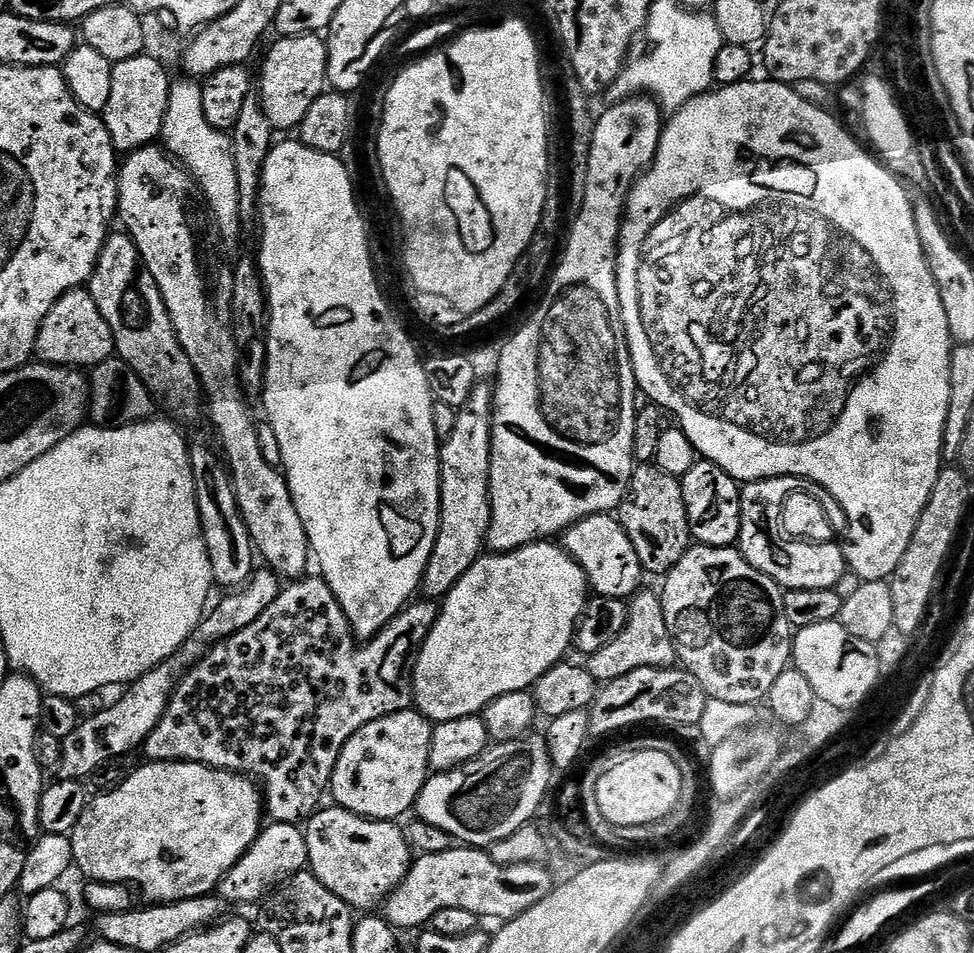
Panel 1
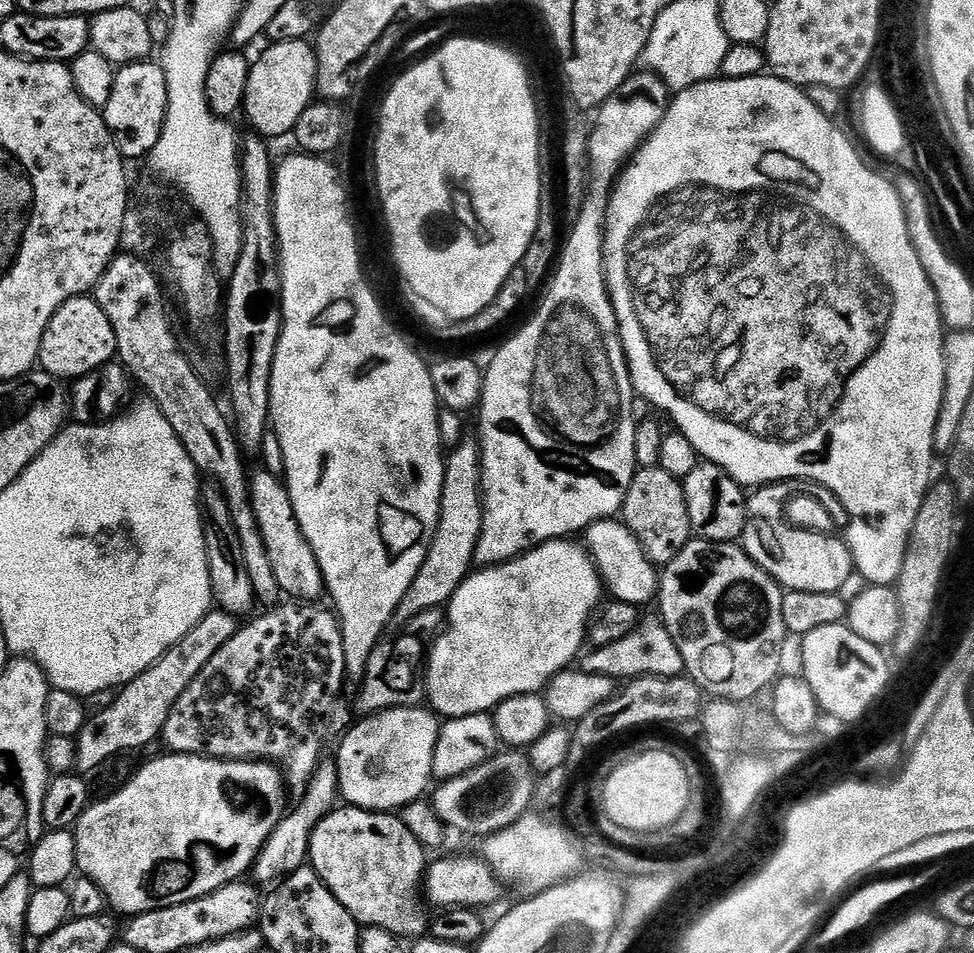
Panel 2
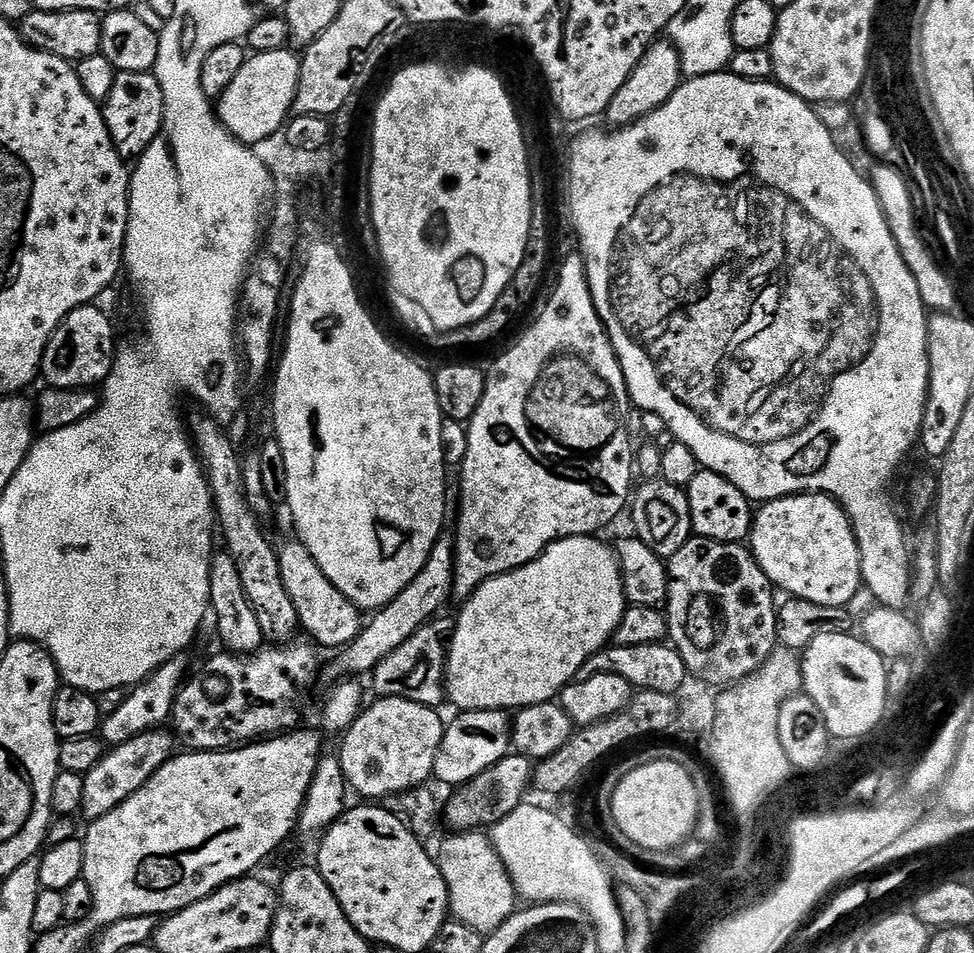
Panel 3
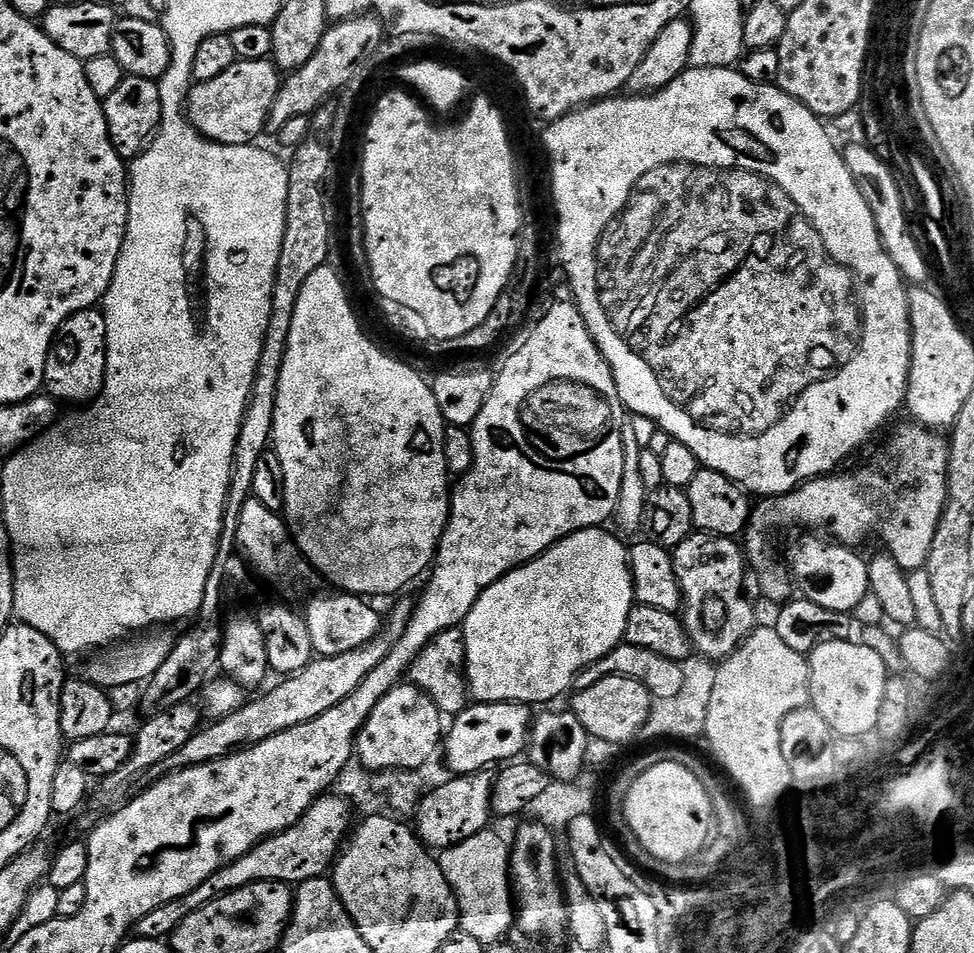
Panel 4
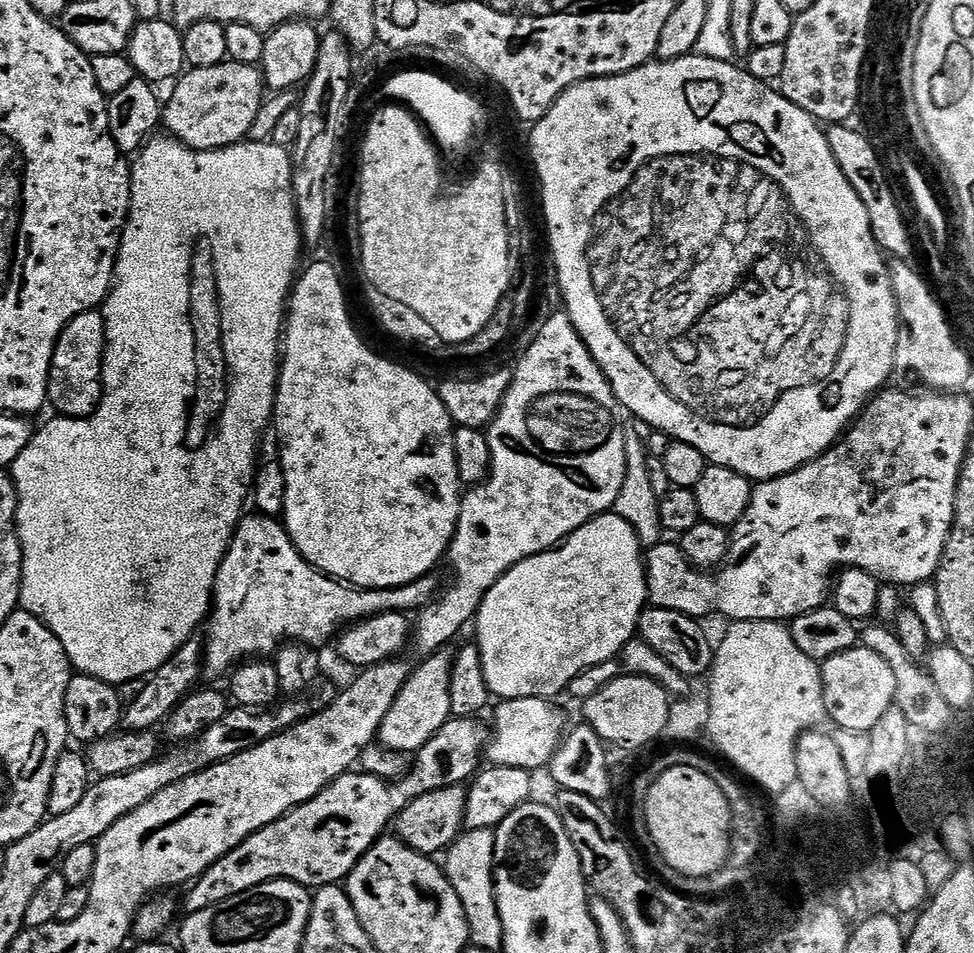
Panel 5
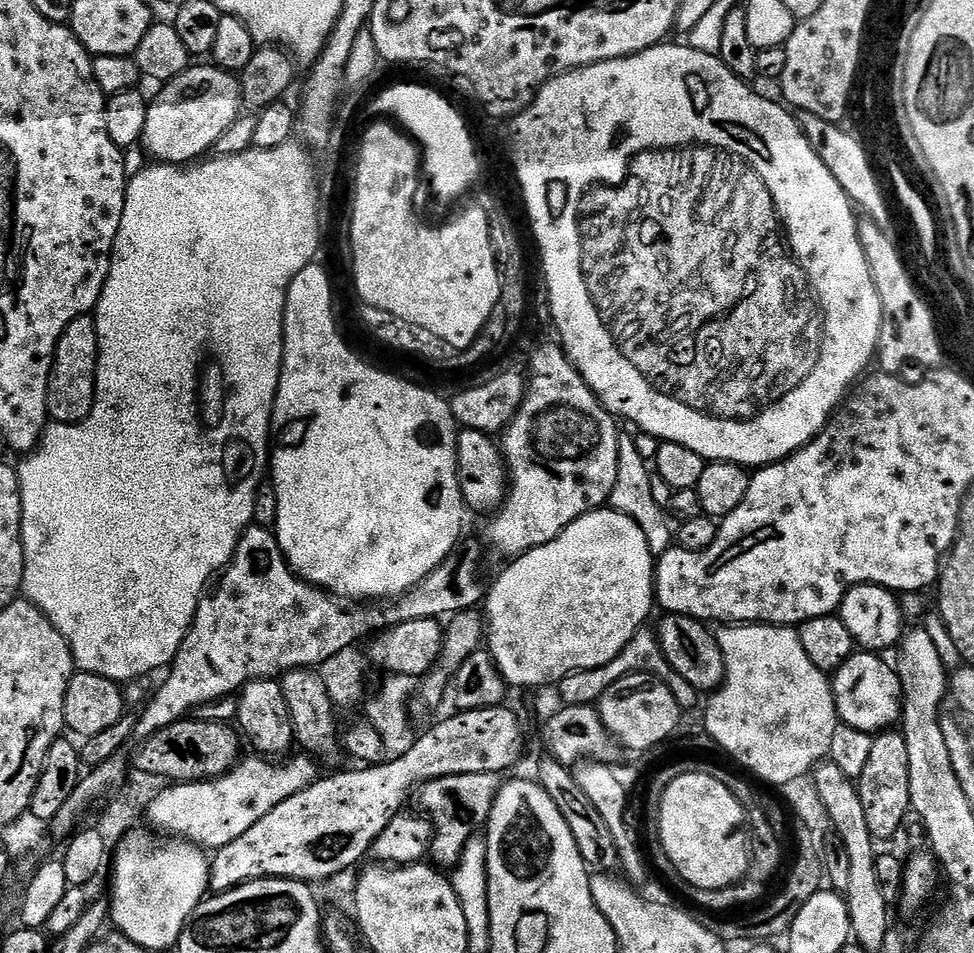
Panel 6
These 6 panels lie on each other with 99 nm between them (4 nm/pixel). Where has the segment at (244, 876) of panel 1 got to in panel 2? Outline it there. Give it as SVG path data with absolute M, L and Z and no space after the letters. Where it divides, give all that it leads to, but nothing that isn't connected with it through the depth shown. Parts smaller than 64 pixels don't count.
M328 754L321 755L316 762L316 769L308 779L308 785L297 799L301 800L297 802L296 809L293 812L291 809L285 815L274 830L274 834L270 834L270 838L264 843L264 849L260 851L260 856L254 865L257 881L272 880L271 882L279 882L294 870L305 867L308 860L310 838L314 834L318 822L322 822L322 818L329 816L337 807L339 796L340 779L338 778L335 759L331 755L328 756Z

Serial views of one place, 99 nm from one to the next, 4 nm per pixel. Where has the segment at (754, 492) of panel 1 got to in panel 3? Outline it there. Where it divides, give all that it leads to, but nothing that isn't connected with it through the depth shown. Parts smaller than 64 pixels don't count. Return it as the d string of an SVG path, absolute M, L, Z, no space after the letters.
M797 492L794 496L783 496L777 500L769 500L761 503L755 509L752 518L752 530L750 533L750 551L752 557L758 562L758 566L766 574L766 578L777 589L780 588L789 597L805 600L806 602L818 602L818 606L834 606L835 608L847 609L848 603L855 598L859 592L862 592L862 585L864 583L864 575L862 574L862 558L860 557L860 547L856 541L856 535L852 529L852 522L848 519L847 512L840 506L840 501L834 499L833 496L826 492Z

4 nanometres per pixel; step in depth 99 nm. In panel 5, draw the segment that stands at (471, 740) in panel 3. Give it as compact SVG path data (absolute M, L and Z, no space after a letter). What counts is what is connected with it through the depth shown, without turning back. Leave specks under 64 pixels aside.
M539 696L538 698L514 698L513 700L500 700L497 703L496 713L492 716L492 728L490 724L490 735L488 737L488 743L486 745L486 760L489 765L492 766L510 766L511 768L521 768L530 773L535 773L536 768L547 769L552 763L552 755L556 753L556 748L560 744L560 741L564 739L566 735L566 723L564 724L564 716L555 708L551 699Z

